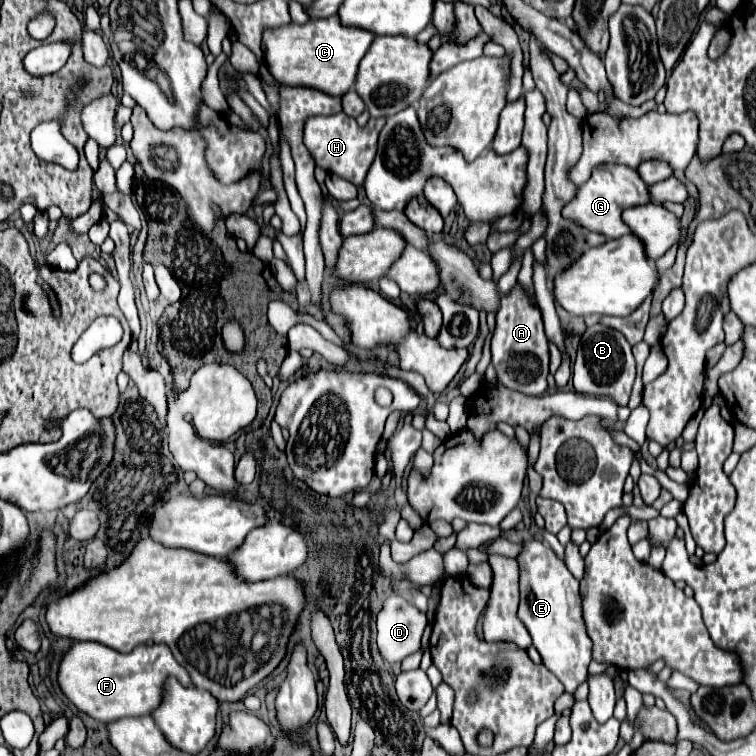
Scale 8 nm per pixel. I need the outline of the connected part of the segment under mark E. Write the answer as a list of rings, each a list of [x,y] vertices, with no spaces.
[[[539,540],[523,542],[523,552],[517,556],[517,560],[521,568],[519,618],[527,626],[543,664],[563,682],[565,690],[573,694],[577,686],[587,680],[587,666],[591,662],[593,646],[581,614],[579,582],[567,570],[565,562],[559,560],[557,554]]]

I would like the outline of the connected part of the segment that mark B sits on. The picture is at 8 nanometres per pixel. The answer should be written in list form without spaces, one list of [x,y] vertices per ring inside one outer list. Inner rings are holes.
[[[595,324],[585,330],[585,334],[579,340],[577,360],[575,360],[575,390],[581,394],[593,394],[593,396],[607,396],[619,406],[629,404],[631,388],[635,382],[635,360],[631,354],[631,344],[627,338],[617,332],[615,328],[609,328],[605,324]]]

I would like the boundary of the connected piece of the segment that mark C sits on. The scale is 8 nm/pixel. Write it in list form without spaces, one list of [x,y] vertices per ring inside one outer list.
[[[329,16],[311,18],[303,26],[291,22],[287,28],[265,30],[263,52],[265,64],[277,82],[309,86],[331,96],[343,96],[343,92],[353,88],[359,60],[367,54],[373,40],[373,32],[367,32],[365,28],[347,28],[341,24],[339,16]]]

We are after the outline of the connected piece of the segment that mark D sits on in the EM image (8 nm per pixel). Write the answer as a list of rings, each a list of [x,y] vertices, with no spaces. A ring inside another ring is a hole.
[[[391,594],[377,616],[377,646],[387,664],[399,664],[421,646],[427,616],[407,600]]]

